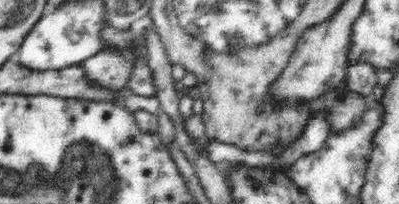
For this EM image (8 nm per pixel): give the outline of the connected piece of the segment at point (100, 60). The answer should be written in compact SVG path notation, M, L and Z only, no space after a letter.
M98 51L95 56L84 60L78 66L82 69L85 80L94 89L120 92L126 88L126 81L129 79L132 64L134 64L134 58L131 58L131 54L118 54L118 51Z

